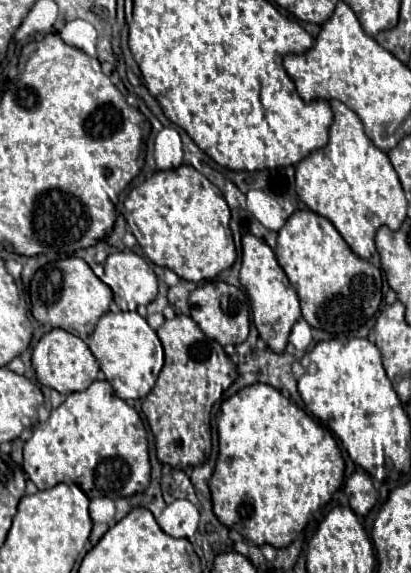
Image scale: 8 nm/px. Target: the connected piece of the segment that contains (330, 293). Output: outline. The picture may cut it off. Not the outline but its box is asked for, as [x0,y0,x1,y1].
[275,211,381,339]

